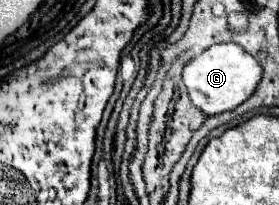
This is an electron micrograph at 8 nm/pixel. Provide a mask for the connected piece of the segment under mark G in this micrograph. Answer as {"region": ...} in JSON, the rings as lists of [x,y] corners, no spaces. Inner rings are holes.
{"region":[[[226,42],[226,44],[210,46],[206,52],[196,56],[190,64],[186,64],[182,78],[184,78],[184,84],[188,88],[192,102],[204,114],[214,116],[220,112],[234,110],[238,104],[242,104],[244,100],[248,100],[252,96],[258,82],[262,80],[262,66],[240,44]]]}

